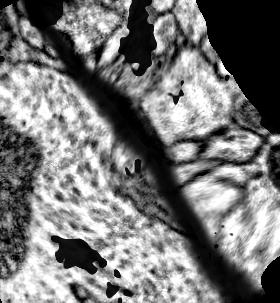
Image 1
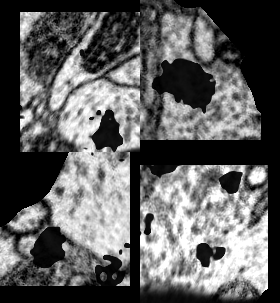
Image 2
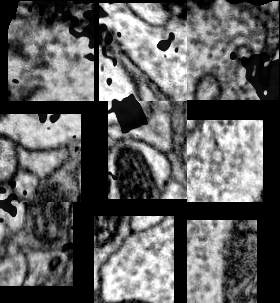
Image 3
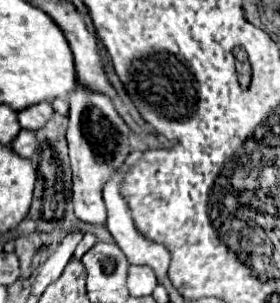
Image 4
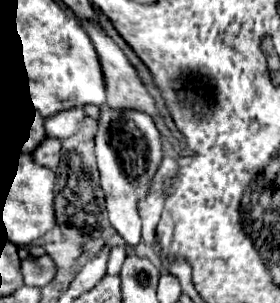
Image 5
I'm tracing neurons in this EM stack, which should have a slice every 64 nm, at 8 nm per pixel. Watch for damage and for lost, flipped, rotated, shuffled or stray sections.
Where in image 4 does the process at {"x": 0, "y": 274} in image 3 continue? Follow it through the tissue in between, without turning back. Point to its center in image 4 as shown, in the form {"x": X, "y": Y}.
{"x": 6, "y": 269}

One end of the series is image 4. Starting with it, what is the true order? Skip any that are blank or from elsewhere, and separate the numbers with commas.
4, 5, 1, 2, 3

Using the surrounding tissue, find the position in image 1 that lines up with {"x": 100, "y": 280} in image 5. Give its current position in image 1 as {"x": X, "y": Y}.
{"x": 105, "y": 52}

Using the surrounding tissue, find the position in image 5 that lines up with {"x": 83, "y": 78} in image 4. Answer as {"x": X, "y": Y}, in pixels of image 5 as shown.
{"x": 107, "y": 82}

